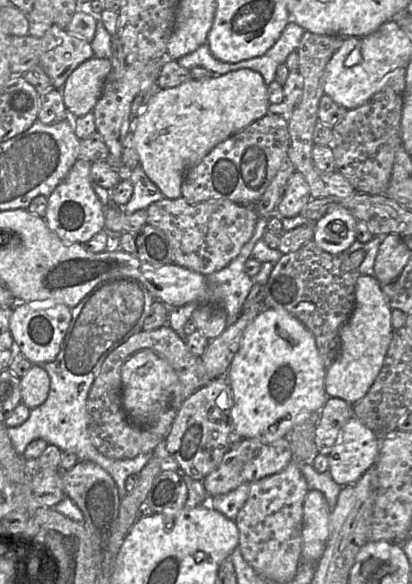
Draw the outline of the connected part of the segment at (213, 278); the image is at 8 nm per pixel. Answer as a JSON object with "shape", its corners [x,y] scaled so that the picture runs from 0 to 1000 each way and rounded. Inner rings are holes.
{"shape":[[[626,373],[607,411],[587,423],[583,433],[541,461],[500,473],[512,488],[522,519],[551,536],[551,558],[566,555],[587,534],[592,517],[614,490],[614,479],[595,466],[595,449],[609,440],[621,414],[648,394],[650,375]]]}

